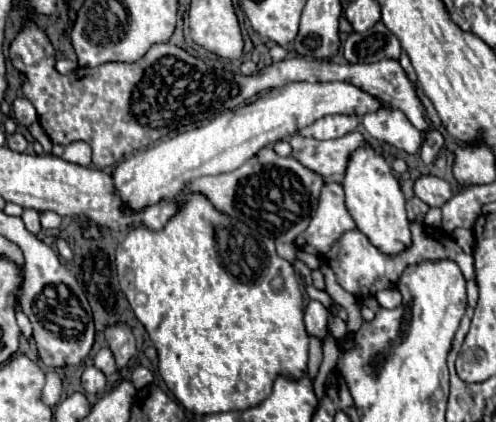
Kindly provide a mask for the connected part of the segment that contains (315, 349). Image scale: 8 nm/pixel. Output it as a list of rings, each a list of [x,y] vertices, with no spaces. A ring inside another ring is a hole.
[[[313,336],[313,338],[311,338],[311,344],[309,344],[309,364],[307,364],[309,378],[315,378],[315,376],[317,376],[321,358],[323,358],[323,354],[321,354],[321,340]]]

